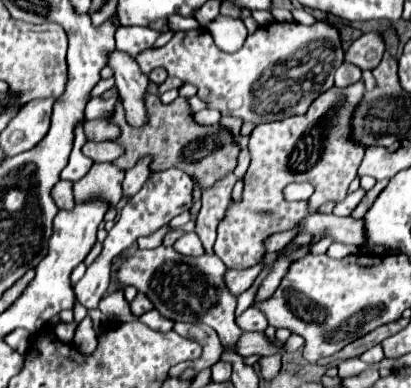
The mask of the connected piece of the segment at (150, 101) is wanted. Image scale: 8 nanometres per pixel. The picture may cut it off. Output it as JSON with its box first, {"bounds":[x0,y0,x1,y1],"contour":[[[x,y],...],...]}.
{"bounds":[110,93,238,189],"contour":[[[146,93],[144,97],[144,107],[146,107],[146,117],[148,123],[142,127],[132,127],[126,121],[126,111],[122,107],[122,99],[116,101],[116,107],[110,115],[110,123],[120,127],[120,137],[114,139],[118,145],[124,147],[124,155],[118,157],[116,161],[112,161],[118,169],[128,171],[132,169],[142,157],[152,157],[150,161],[150,171],[158,173],[158,171],[166,171],[166,169],[182,169],[186,171],[198,185],[200,189],[208,189],[212,187],[216,181],[224,179],[228,173],[232,173],[236,169],[238,163],[238,145],[232,139],[230,131],[220,127],[220,125],[210,125],[210,127],[202,127],[192,119],[192,111],[186,103],[184,97],[178,97],[176,101],[164,105],[158,95],[150,95]]]}

